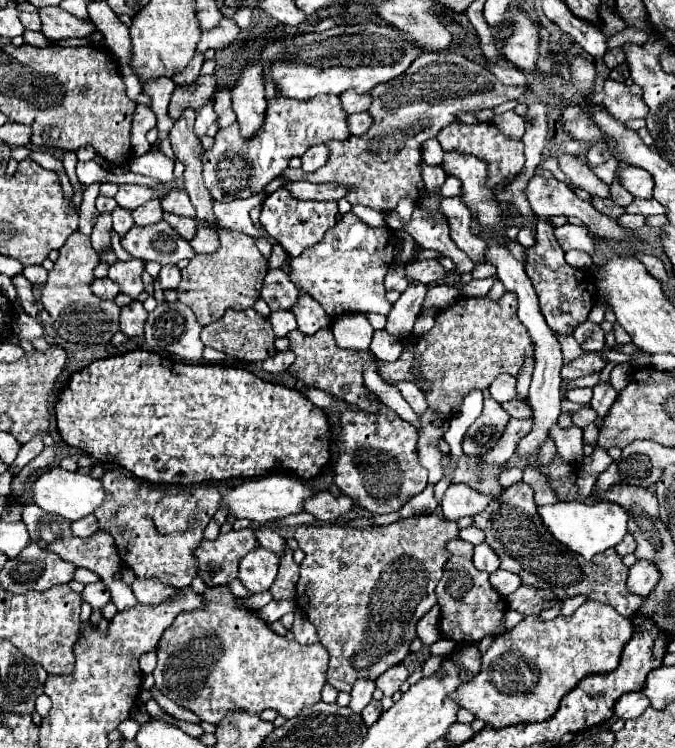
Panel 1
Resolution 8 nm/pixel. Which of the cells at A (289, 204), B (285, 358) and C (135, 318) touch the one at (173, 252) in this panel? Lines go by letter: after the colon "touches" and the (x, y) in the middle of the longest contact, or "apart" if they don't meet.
A: apart
B: apart
C: apart

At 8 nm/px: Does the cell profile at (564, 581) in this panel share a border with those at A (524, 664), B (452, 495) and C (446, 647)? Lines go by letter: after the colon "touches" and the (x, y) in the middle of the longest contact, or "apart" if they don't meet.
A: touches (611, 607)
B: touches (486, 505)
C: apart

